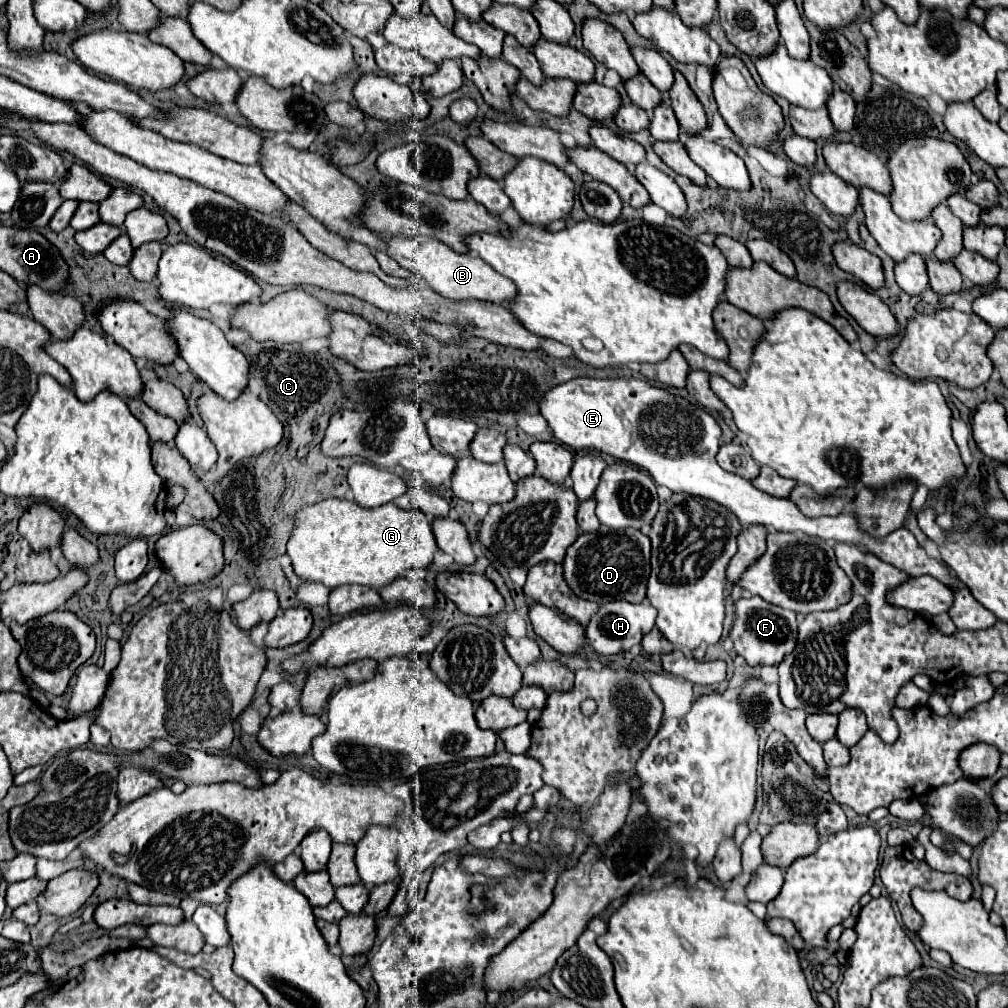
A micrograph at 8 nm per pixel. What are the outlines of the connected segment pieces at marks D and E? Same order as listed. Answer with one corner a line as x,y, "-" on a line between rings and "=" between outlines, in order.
601,527
593,533
581,533
573,545
567,547
563,561
563,575
571,591
587,601
603,605
605,601
625,599
641,603
645,599
645,585
649,577
649,551
651,541
637,529
607,529
=
621,377
621,379
573,379
545,391
539,399
539,413
545,417
551,435
573,447
573,449
595,449
599,453
609,453
625,463
643,467
649,471
657,485
665,485
671,491
683,491
689,495
699,495
733,511
743,527
763,525
769,531
801,531
811,537
821,537
825,541
841,541
863,547
863,551
879,557
881,561
905,571
907,575
931,575
941,583
949,585
955,595
951,609
947,611
957,629
989,629
997,623
997,617
981,607
975,597
971,597
965,583
947,571
947,567
929,557
925,549
917,543
907,527
899,527
883,539
871,537
859,529
857,517
853,513
841,513
837,517
805,517
791,499
779,499
763,493
747,479
729,473
719,467
715,453
719,451
721,427
703,407
687,401
685,397
673,395
665,389
653,387
645,379

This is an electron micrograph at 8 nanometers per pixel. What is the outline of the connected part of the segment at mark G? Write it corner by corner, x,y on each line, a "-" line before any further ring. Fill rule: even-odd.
323,499
313,505
305,505
295,513
291,539
287,543
287,555
293,561
293,569
299,577
319,581
329,589
339,585
369,585
373,589
381,589
391,583
395,577
405,575
411,567
427,567
433,563
433,555
437,551
437,543
431,531
431,521
421,513
421,509
413,507
409,511
399,509
395,503
385,503
375,509
359,507
349,499

